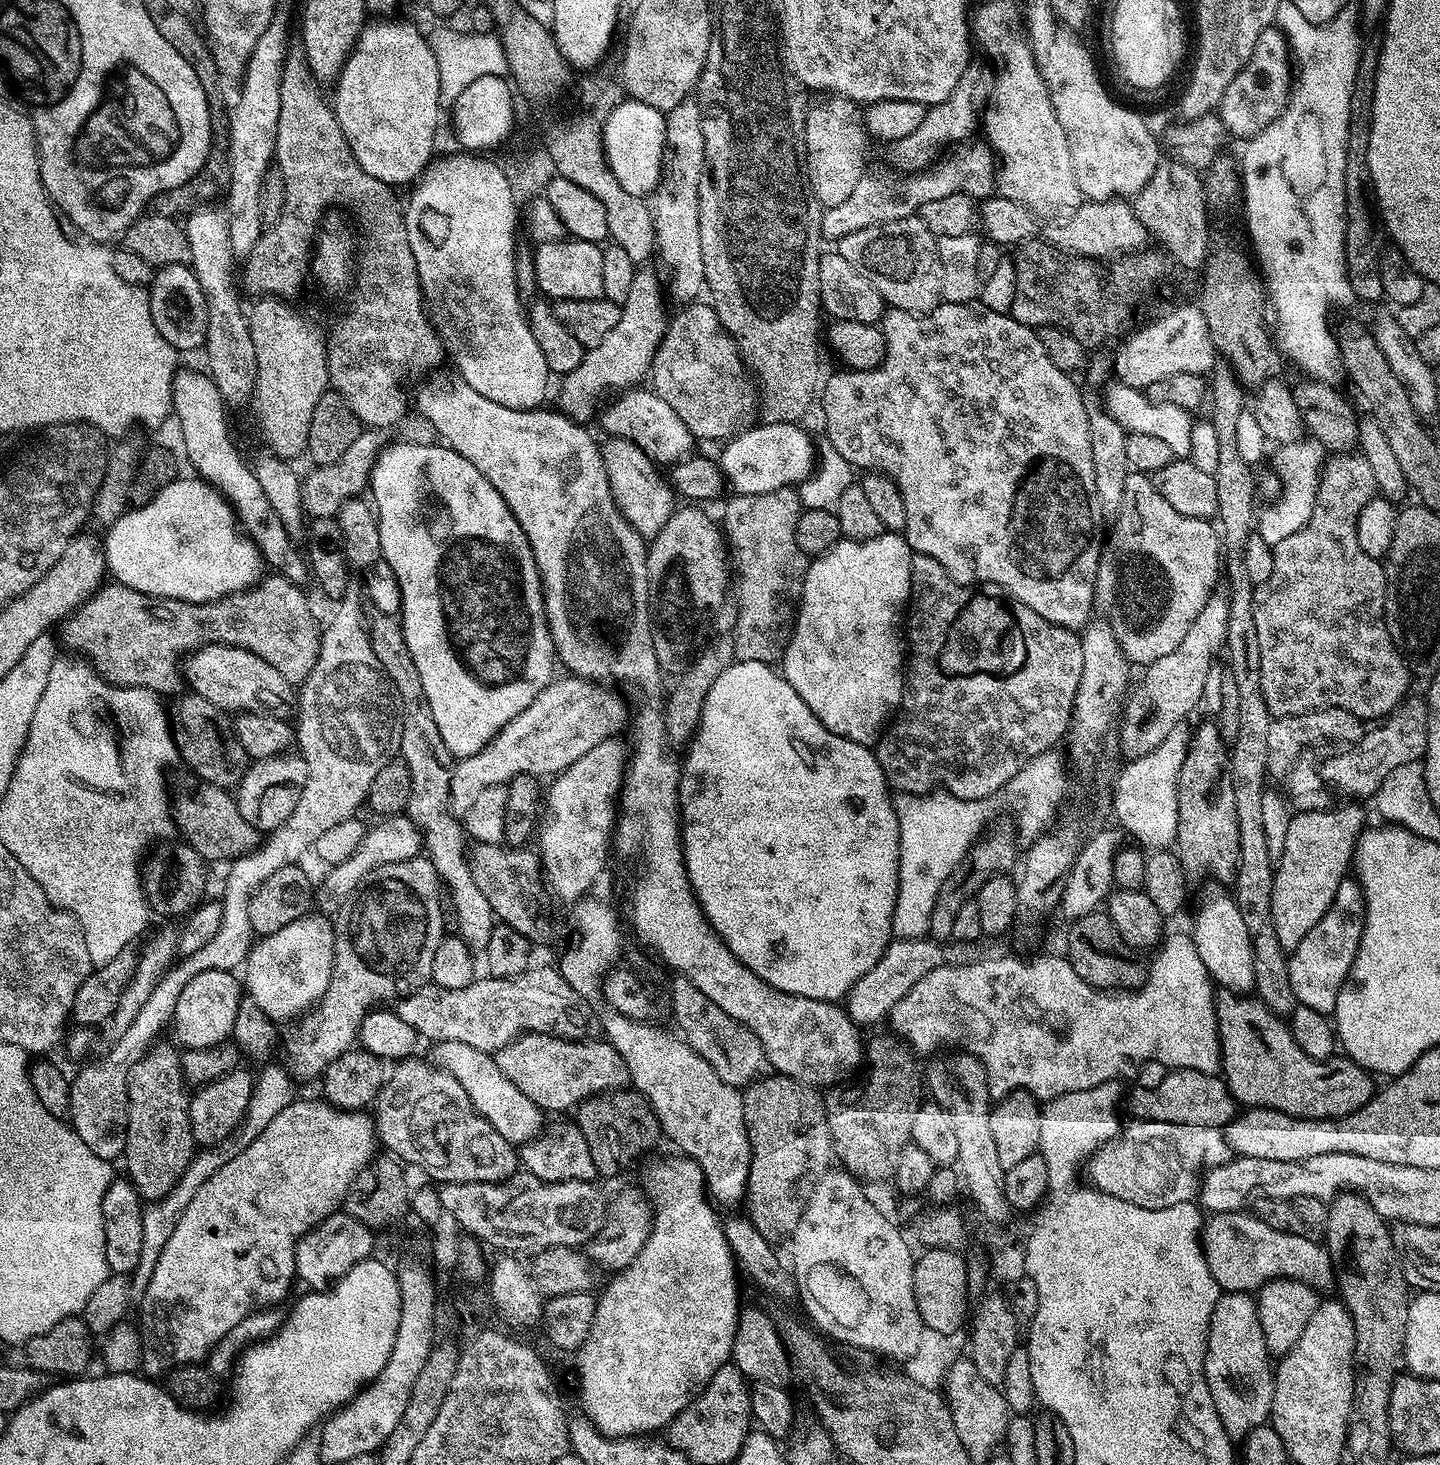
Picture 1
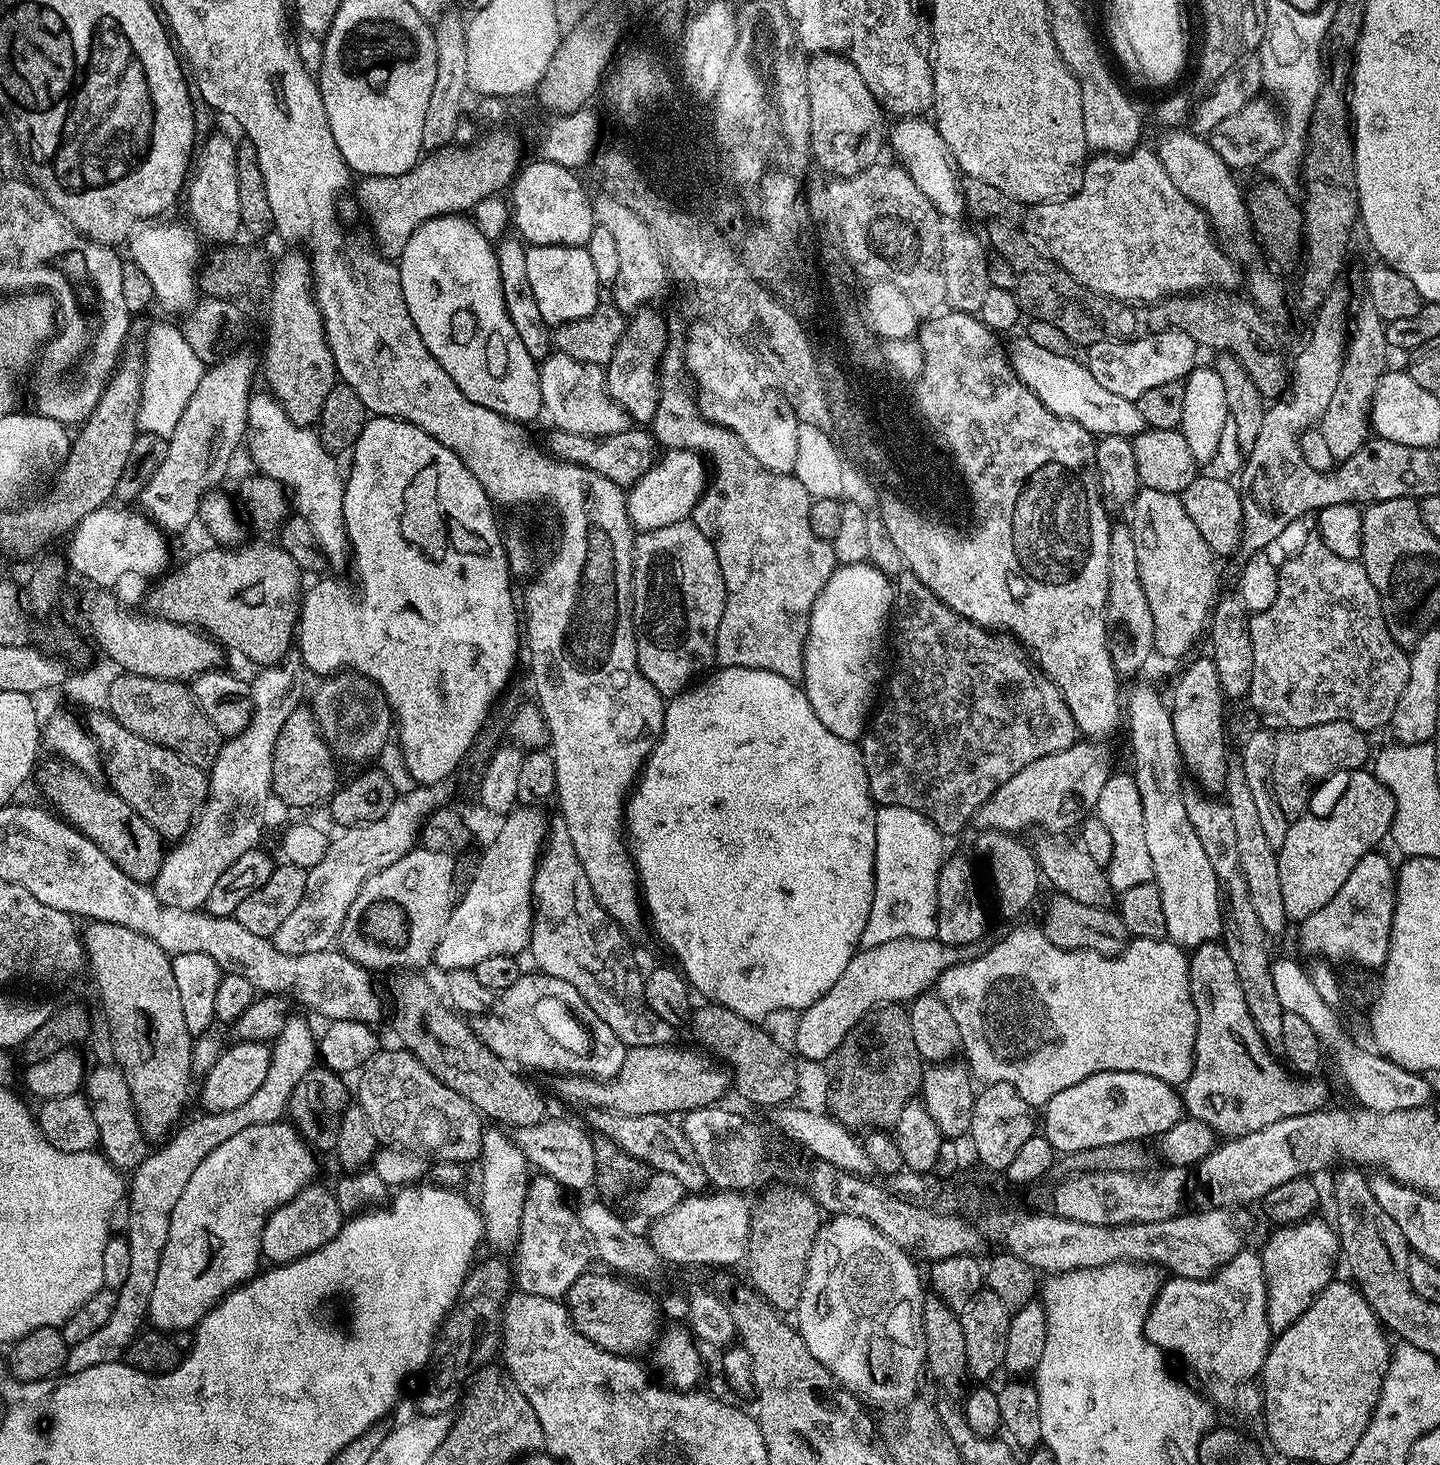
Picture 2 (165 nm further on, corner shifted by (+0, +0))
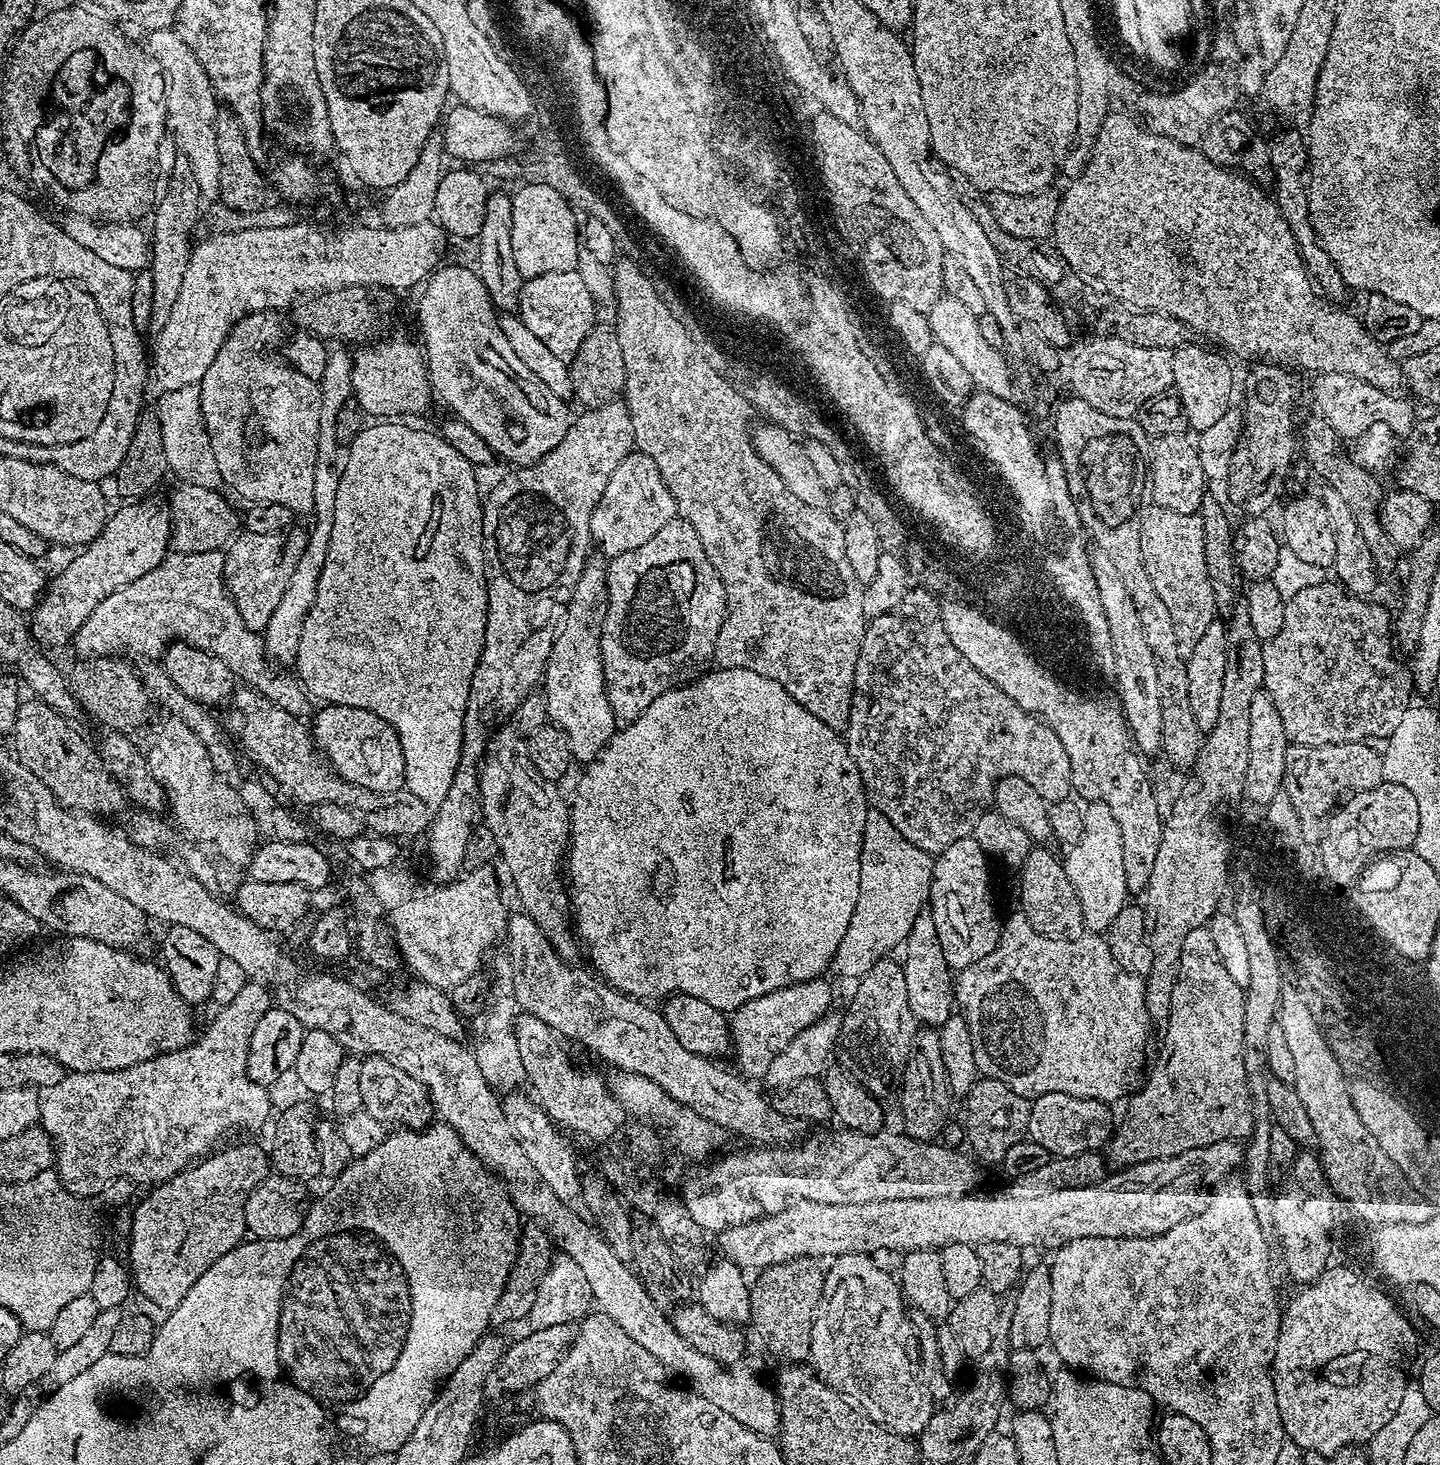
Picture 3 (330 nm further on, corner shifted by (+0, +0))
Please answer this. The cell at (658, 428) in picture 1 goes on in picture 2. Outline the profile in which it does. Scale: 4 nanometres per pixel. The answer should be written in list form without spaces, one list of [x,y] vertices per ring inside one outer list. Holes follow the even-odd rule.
[[[556,350],[539,365],[539,389],[542,390],[543,409],[554,422],[553,427],[567,433],[582,436],[603,437],[624,432],[631,427],[632,419],[628,412],[607,392],[607,371],[601,364],[578,362],[565,352]]]

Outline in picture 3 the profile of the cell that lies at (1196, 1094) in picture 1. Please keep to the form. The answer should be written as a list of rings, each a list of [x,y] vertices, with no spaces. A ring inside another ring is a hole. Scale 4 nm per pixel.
[[[1051,1092],[1035,1097],[1031,1105],[1027,1139],[1046,1146],[1049,1157],[1077,1156],[1103,1149],[1114,1135],[1114,1125],[1108,1117],[1109,1105],[1105,1101]]]

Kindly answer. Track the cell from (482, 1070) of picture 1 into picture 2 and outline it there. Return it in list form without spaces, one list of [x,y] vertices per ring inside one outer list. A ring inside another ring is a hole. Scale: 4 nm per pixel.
[[[545,1118],[534,1126],[517,1129],[514,1141],[526,1157],[529,1165],[543,1175],[554,1178],[567,1191],[589,1188],[595,1183],[595,1150],[591,1135],[564,1121]]]

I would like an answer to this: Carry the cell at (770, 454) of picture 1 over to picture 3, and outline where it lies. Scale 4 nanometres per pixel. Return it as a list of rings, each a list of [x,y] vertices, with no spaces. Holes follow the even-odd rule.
[[[633,454],[620,463],[614,474],[610,474],[606,490],[601,492],[600,501],[592,509],[590,530],[593,541],[604,547],[603,555],[611,558],[642,546],[642,542],[650,542],[666,522],[677,519],[677,516],[676,500],[656,463],[646,455]]]

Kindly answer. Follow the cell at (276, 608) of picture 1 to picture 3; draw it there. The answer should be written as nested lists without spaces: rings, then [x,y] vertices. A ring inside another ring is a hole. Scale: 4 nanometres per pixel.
[[[244,530],[227,545],[224,552],[225,589],[245,628],[257,634],[263,633],[270,622],[270,616],[281,601],[300,556],[299,547],[276,548],[276,542],[277,535],[254,534]]]

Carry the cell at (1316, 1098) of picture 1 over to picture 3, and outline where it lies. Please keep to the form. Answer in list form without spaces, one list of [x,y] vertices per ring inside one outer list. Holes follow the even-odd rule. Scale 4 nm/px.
[[[1208,926],[1190,930],[1186,934],[1186,942],[1182,944],[1180,951],[1180,966],[1176,969],[1176,981],[1172,983],[1172,994],[1167,997],[1168,1004],[1168,1033],[1164,1036],[1164,1048],[1168,1051],[1168,1056],[1164,1056],[1157,1062],[1144,1084],[1144,1089],[1132,1100],[1132,1105],[1128,1108],[1128,1118],[1126,1124],[1115,1131],[1110,1143],[1106,1148],[1106,1156],[1109,1161],[1112,1160],[1119,1166],[1131,1166],[1133,1164],[1144,1164],[1148,1160],[1161,1160],[1167,1156],[1177,1156],[1186,1150],[1195,1148],[1205,1148],[1211,1144],[1217,1144],[1223,1140],[1243,1141],[1243,1136],[1251,1137],[1254,1132],[1254,1115],[1252,1109],[1252,1098],[1248,1091],[1248,1072],[1244,1065],[1244,1032],[1243,1032],[1243,1014],[1244,1014],[1244,995],[1245,989],[1240,988],[1238,982],[1230,976],[1222,958],[1219,956],[1218,948],[1215,945],[1211,930]]]

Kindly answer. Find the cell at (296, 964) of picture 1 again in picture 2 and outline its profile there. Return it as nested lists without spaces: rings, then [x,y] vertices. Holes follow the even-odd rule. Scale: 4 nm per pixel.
[[[296,1014],[289,1015],[284,1029],[276,1035],[271,1045],[272,1061],[270,1070],[266,1070],[266,1082],[254,1090],[250,1102],[242,1102],[242,1106],[234,1106],[229,1112],[210,1112],[200,1114],[193,1124],[185,1123],[171,1135],[157,1150],[149,1151],[143,1160],[137,1163],[130,1176],[130,1187],[126,1192],[126,1208],[128,1204],[128,1232],[126,1239],[130,1246],[130,1274],[126,1282],[116,1292],[114,1314],[110,1314],[106,1326],[102,1330],[90,1334],[83,1342],[71,1345],[68,1350],[68,1372],[90,1370],[90,1366],[115,1364],[127,1353],[130,1342],[136,1333],[145,1327],[148,1320],[150,1294],[154,1294],[154,1281],[158,1279],[158,1262],[162,1262],[162,1250],[166,1250],[166,1238],[170,1230],[170,1218],[174,1214],[174,1206],[178,1206],[178,1198],[182,1198],[182,1190],[186,1190],[186,1182],[198,1170],[202,1158],[210,1154],[210,1150],[218,1150],[222,1142],[234,1138],[246,1130],[246,1126],[262,1126],[275,1124],[287,1113],[288,1103],[294,1094],[294,1086],[302,1082],[303,1076],[318,1064],[318,1040],[312,1037],[312,1028]]]

